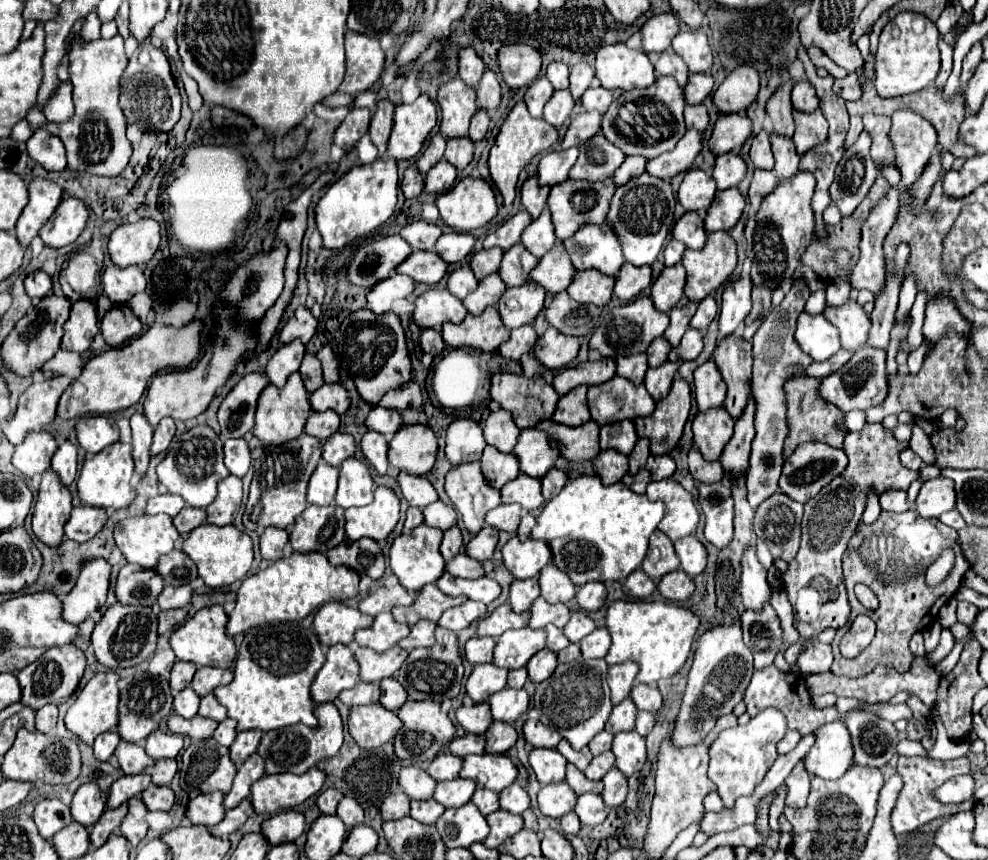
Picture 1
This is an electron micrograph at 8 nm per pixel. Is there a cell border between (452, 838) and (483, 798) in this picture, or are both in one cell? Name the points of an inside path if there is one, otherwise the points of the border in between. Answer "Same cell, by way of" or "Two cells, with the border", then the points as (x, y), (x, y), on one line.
Two cells, with the border (471, 802), (474, 805), (476, 805), (476, 807), (480, 810), (480, 813), (482, 813), (482, 815), (485, 816)

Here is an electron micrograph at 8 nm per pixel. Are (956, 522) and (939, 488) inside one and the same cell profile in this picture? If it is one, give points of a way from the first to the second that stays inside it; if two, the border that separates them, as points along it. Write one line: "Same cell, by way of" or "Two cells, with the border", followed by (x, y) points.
Two cells, with the border (938, 518), (940, 515), (943, 515), (944, 513), (952, 511), (952, 509), (956, 508)

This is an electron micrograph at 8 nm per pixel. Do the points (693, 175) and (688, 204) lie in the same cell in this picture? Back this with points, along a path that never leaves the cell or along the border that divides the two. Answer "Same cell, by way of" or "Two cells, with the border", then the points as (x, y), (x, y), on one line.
Same cell, by way of (689, 203)

